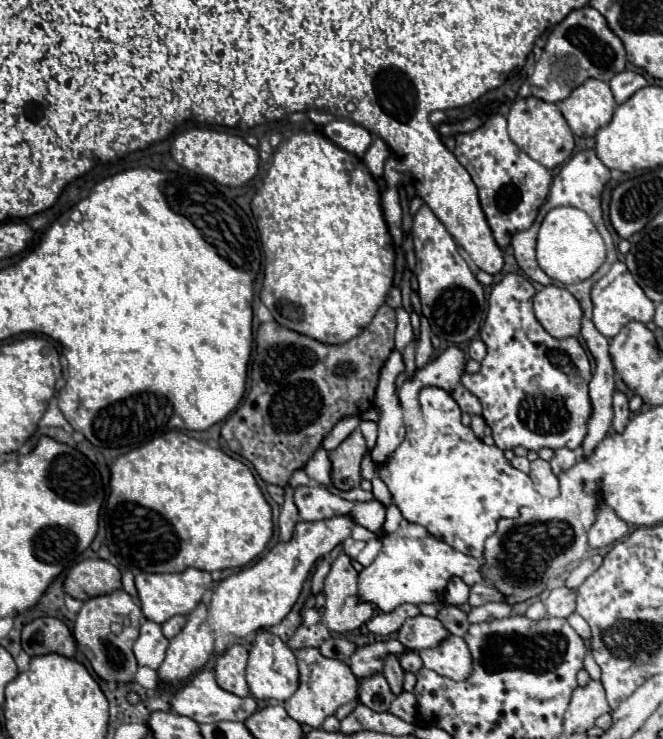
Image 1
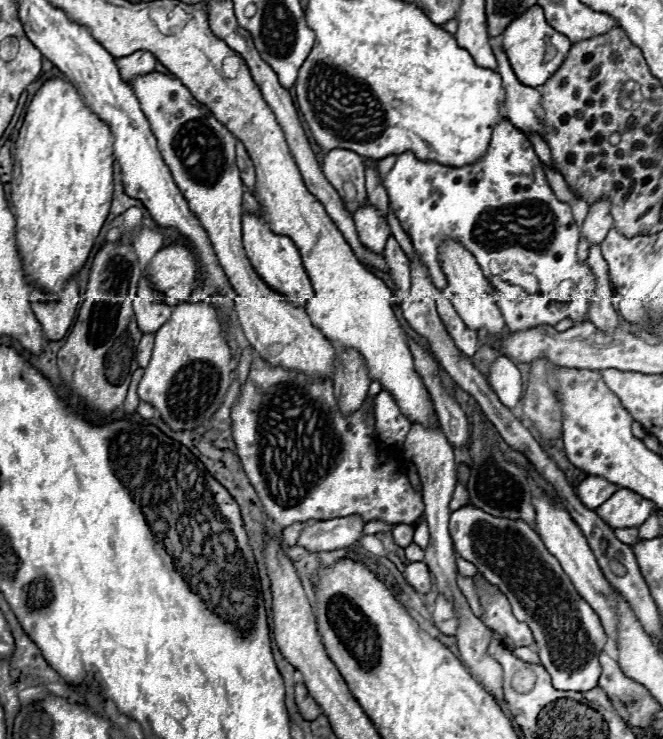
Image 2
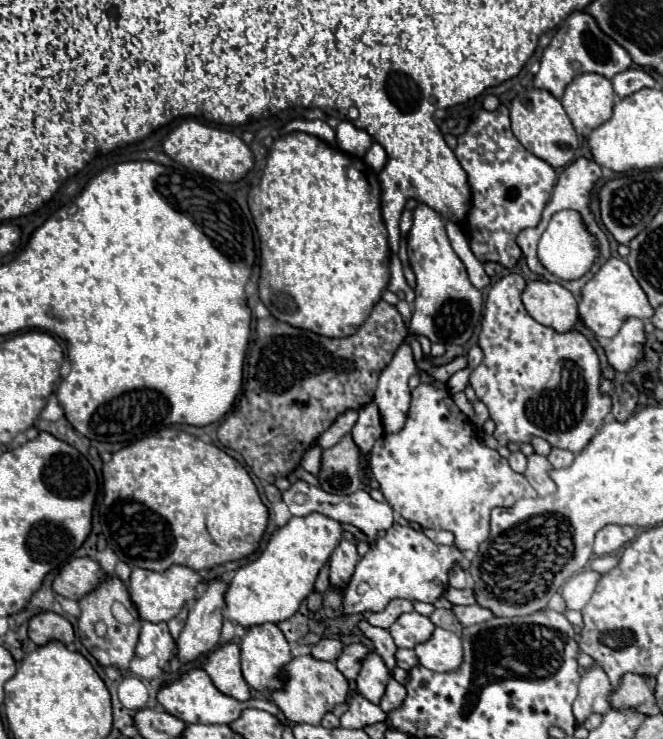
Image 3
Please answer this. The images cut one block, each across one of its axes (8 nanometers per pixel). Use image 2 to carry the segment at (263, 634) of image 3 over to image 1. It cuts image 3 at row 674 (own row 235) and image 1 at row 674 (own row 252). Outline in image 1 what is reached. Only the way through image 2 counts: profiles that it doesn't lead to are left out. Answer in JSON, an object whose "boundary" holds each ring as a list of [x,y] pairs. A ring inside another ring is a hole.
{"boundary":[[[256,632],[246,666],[246,680],[256,700],[280,700],[286,702],[298,690],[298,666],[292,650],[270,632]]]}

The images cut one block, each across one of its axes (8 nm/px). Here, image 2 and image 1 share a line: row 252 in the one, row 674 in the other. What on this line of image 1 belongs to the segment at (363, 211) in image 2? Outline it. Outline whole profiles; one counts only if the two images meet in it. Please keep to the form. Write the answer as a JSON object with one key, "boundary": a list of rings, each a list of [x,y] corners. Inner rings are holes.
{"boundary":[[[374,674],[360,682],[358,700],[374,712],[386,712],[388,704],[392,704],[394,700],[394,694],[390,692],[386,678],[382,674]]]}

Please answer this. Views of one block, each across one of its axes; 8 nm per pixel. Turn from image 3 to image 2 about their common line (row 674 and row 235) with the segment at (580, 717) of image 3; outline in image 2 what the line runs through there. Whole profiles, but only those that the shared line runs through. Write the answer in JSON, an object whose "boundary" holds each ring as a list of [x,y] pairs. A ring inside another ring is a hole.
{"boundary":[[[600,200],[590,206],[590,212],[582,224],[582,236],[588,240],[588,244],[602,244],[608,230],[612,228],[610,218],[610,200]]]}

